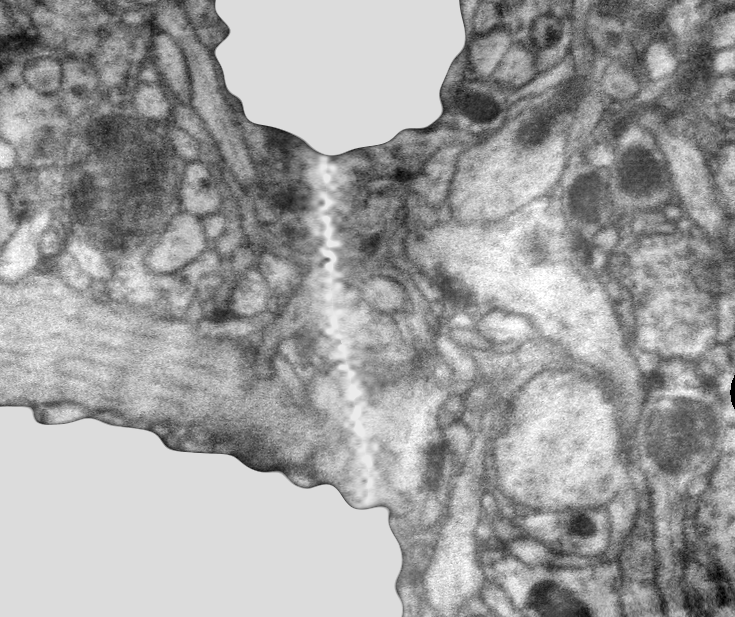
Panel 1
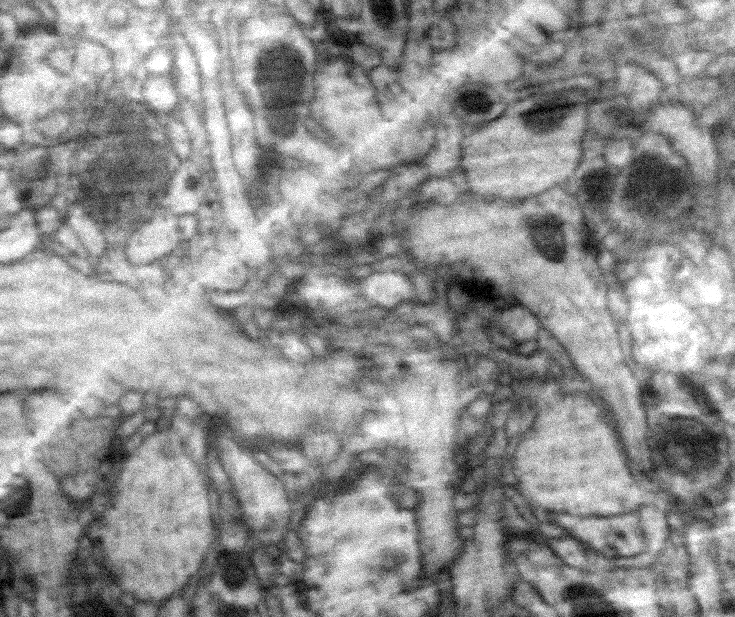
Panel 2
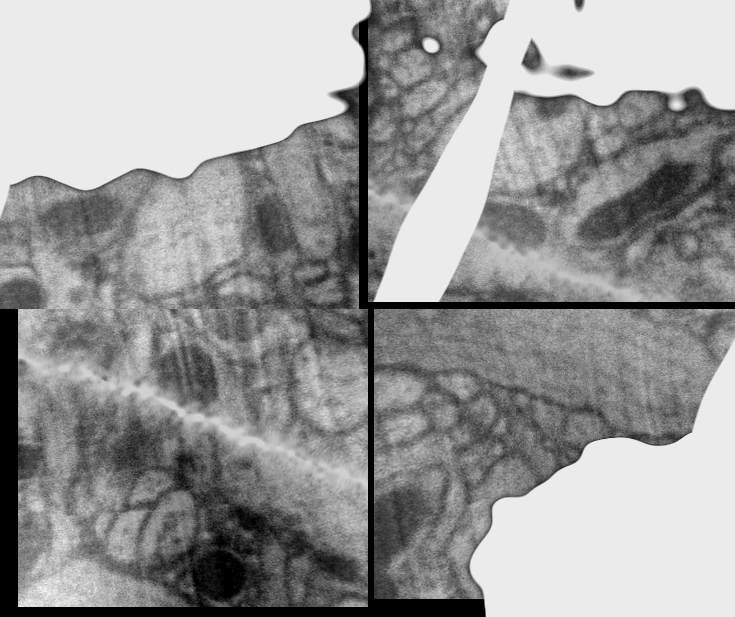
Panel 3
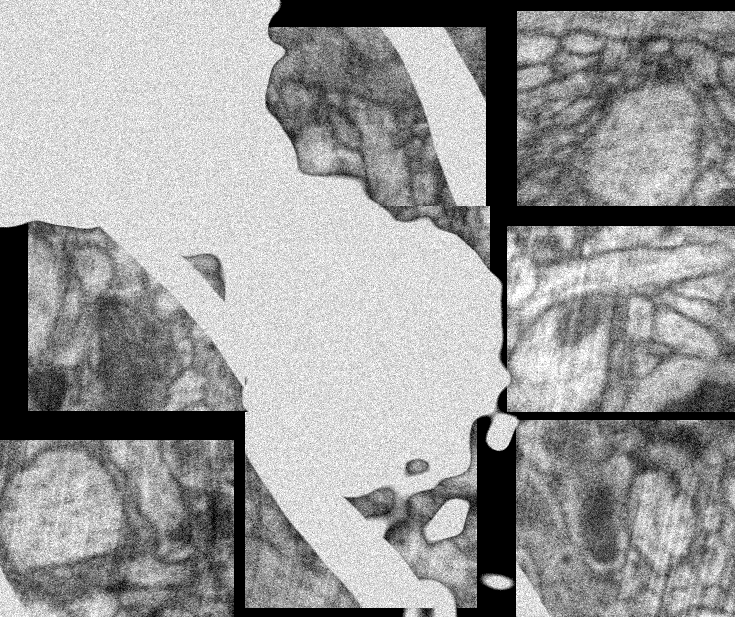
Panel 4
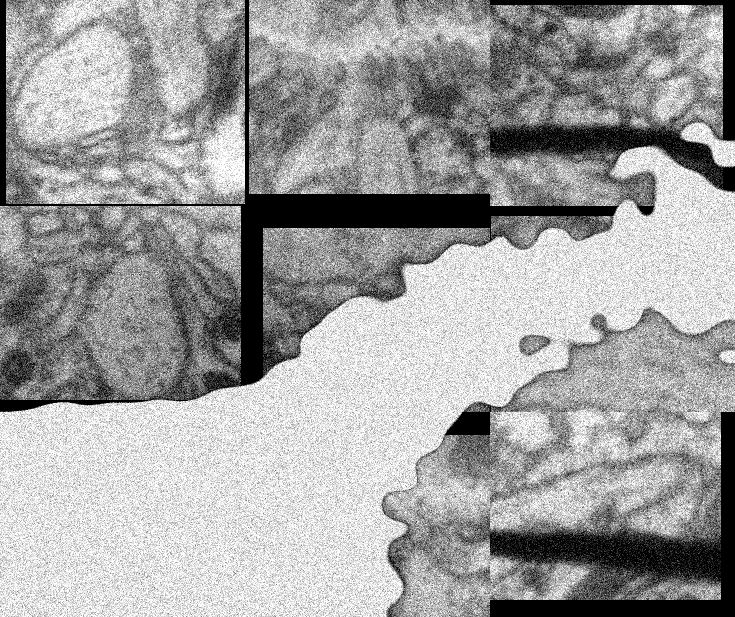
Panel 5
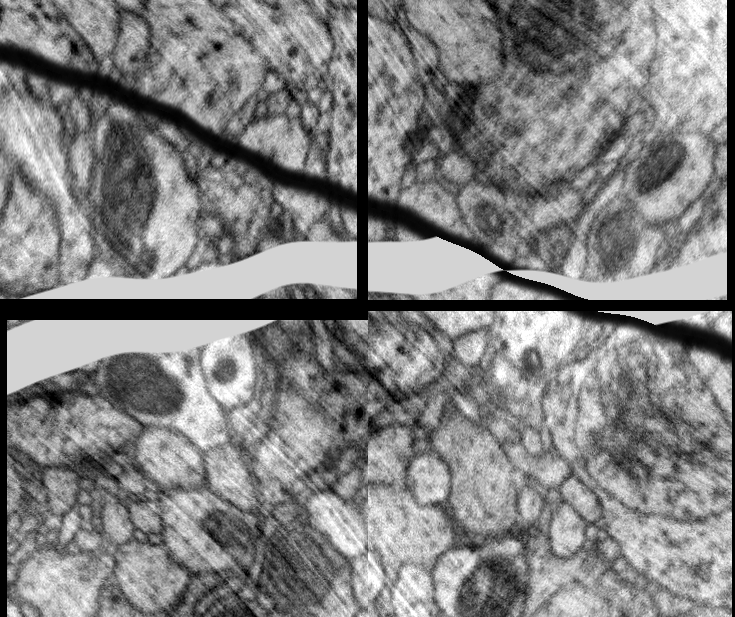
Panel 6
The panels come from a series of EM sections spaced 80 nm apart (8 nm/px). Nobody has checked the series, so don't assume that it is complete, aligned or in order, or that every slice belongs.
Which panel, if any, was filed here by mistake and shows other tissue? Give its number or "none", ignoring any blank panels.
6

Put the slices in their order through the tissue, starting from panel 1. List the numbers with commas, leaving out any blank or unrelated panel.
1, 2, 4, 5, 3

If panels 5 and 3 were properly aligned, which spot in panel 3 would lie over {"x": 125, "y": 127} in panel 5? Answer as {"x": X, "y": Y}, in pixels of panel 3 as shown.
{"x": 257, "y": 260}

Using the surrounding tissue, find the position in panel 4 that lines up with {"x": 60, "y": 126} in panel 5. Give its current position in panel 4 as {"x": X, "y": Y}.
{"x": 41, "y": 553}

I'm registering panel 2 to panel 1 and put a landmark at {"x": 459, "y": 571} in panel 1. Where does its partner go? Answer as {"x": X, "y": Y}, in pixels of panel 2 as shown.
{"x": 488, "y": 561}

